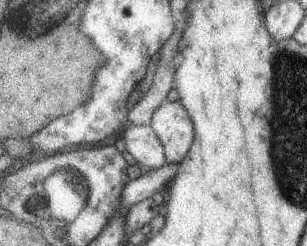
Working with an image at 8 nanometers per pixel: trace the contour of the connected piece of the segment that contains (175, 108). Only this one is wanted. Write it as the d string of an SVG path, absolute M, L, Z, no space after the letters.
M163 100L152 116L152 127L164 146L167 163L180 164L195 140L195 128L181 101Z

